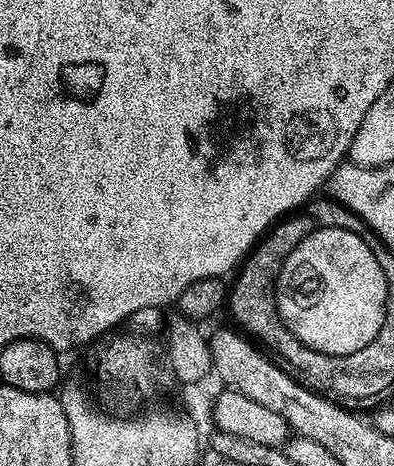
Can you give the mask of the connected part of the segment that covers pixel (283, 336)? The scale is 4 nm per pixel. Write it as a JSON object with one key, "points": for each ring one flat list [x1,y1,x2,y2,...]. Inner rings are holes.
{"points":[[253,250,246,255,242,261,240,268,236,271,236,280,232,286,230,285,227,296,227,310,231,312,235,323,248,337,257,341,265,347,270,353,277,352,283,359,284,363,291,369,295,362,309,362,309,358,305,358,305,349,301,350,302,342,294,336,289,328,283,324,282,316,279,314,277,298,276,298,276,280,280,268,277,266,269,266,269,262,265,262,265,258,261,258,261,254,256,254]]}

